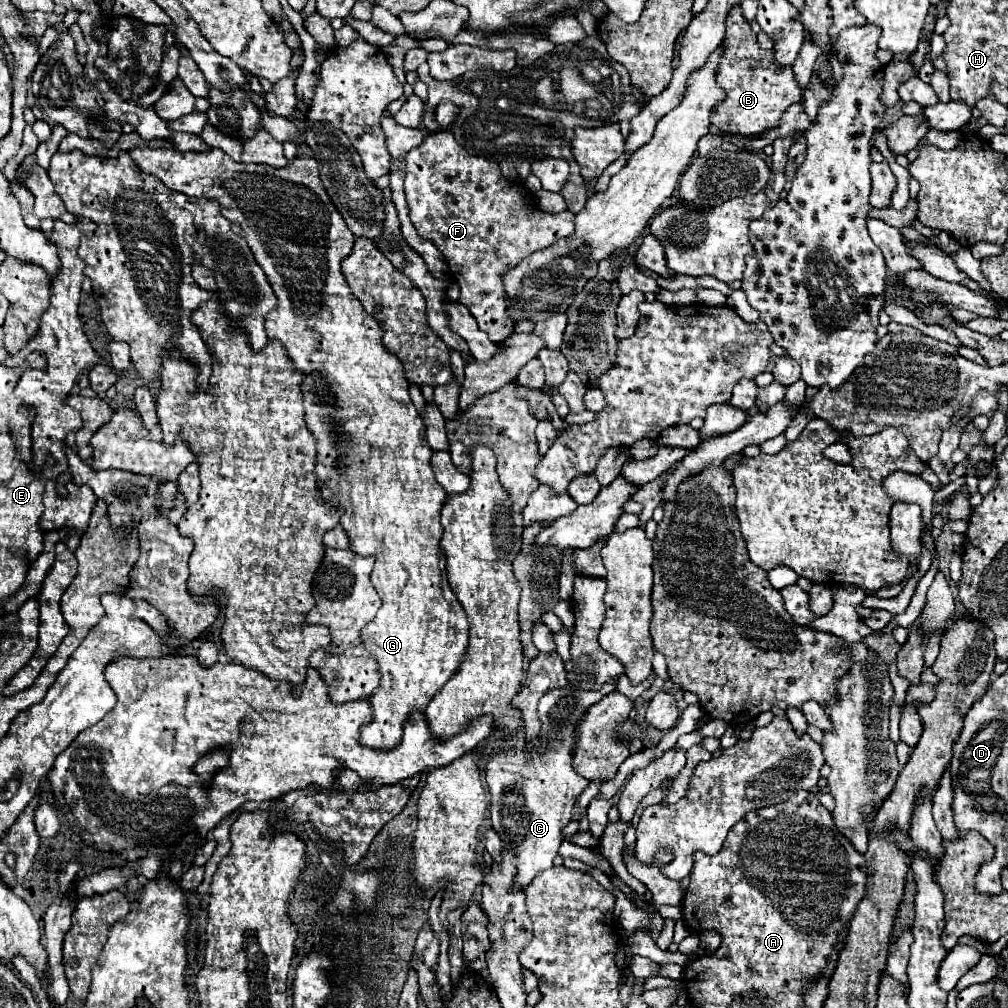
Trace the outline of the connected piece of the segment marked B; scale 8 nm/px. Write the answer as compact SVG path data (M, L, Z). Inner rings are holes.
M734 5L726 17L726 33L722 41L722 61L716 73L718 85L726 91L726 99L712 113L712 125L722 131L758 135L770 127L776 127L782 113L796 101L802 93L794 81L792 67L778 67L772 59L772 51L764 51L756 43L756 33L746 23L740 5Z

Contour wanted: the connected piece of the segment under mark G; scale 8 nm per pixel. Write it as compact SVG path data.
M138 147L138 149L130 149L128 151L132 161L148 175L156 175L168 189L172 191L180 191L192 197L206 197L206 199L216 199L222 207L222 215L226 219L232 221L232 231L246 237L256 261L260 263L260 267L264 269L276 297L278 297L278 307L270 313L270 317L266 317L266 333L270 341L280 341L288 353L288 357L292 359L292 365L298 367L298 371L304 375L302 379L302 395L304 395L304 409L306 409L306 427L310 427L310 433L316 439L316 447L318 447L318 457L316 457L316 483L318 489L322 493L322 499L326 503L334 503L340 505L344 509L342 517L340 517L340 525L344 527L348 539L350 539L350 551L358 553L360 557L374 557L376 565L374 571L370 575L374 589L378 591L380 599L382 599L382 607L376 613L374 621L370 621L364 629L362 629L362 639L364 639L364 649L378 661L378 671L380 671L380 685L378 689L372 693L370 707L372 707L372 715L374 719L366 725L360 727L362 735L360 735L360 745L364 747L374 747L374 749L394 749L400 745L402 741L402 729L404 723L408 721L412 711L424 711L426 705L430 703L430 699L442 689L442 685L460 669L464 657L466 657L466 649L468 649L468 617L460 605L460 601L456 599L456 595L452 593L450 585L448 585L448 577L446 577L446 553L440 547L440 539L442 539L442 525L440 525L440 511L444 507L446 501L446 491L438 485L434 471L430 467L430 457L432 457L432 449L426 443L426 435L424 435L424 421L422 417L416 413L410 395L408 395L408 381L404 377L404 369L402 363L398 361L398 357L390 351L386 351L382 347L382 329L378 325L378 321L368 315L362 305L358 303L358 299L352 297L352 291L340 271L340 261L342 257L350 255L352 245L354 245L354 235L350 233L350 229L346 227L346 223L342 221L342 215L338 213L338 209L334 209L334 203L330 201L322 181L320 181L320 173L318 173L318 161L314 161L314 157L306 157L306 155L296 155L294 163L288 163L284 169L274 169L270 165L248 165L248 163L236 163L230 157L226 157L226 153L222 153L220 149L210 149L206 153L178 153L174 149L150 149L150 147Z

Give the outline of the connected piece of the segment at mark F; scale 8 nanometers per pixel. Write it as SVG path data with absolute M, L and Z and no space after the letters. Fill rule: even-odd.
M438 131L424 137L422 145L414 147L406 155L406 183L404 193L408 201L408 211L414 227L422 237L430 239L440 253L444 255L446 263L450 265L450 275L460 285L460 303L464 303L470 313L476 317L478 327L494 341L502 343L514 327L514 321L510 315L506 315L506 301L504 301L504 285L502 275L516 267L524 257L528 257L534 251L542 251L550 247L558 239L566 239L574 233L574 217L570 211L548 215L538 209L534 201L528 199L528 193L524 187L508 181L502 177L500 167L496 161L490 161L486 157L470 155L466 149L462 149L450 131Z

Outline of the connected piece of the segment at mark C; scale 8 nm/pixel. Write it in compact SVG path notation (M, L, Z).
M612 683L604 685L600 691L580 691L570 685L552 689L538 703L538 717L542 723L538 739L520 751L498 753L486 763L490 821L506 849L514 849L516 881L522 891L538 873L554 867L558 847L566 839L562 829L574 819L576 801L588 785L588 781L572 769L572 735L576 721L612 689Z

